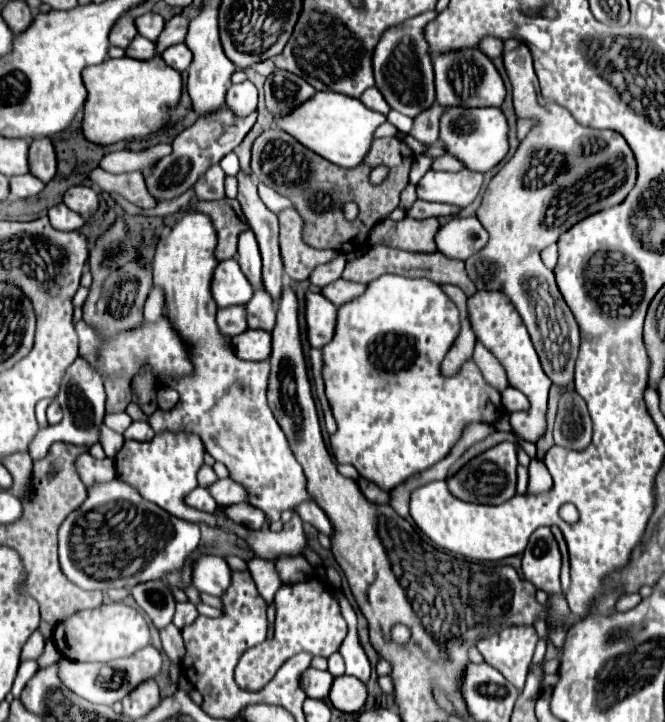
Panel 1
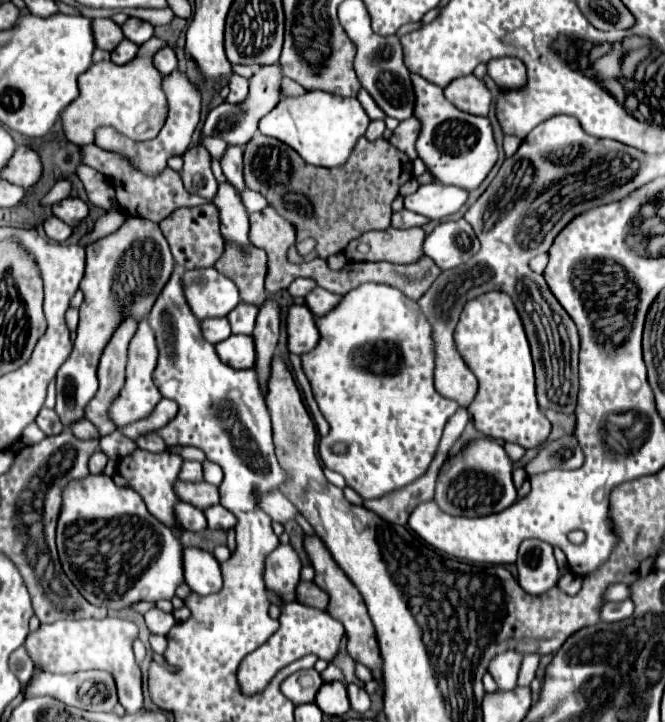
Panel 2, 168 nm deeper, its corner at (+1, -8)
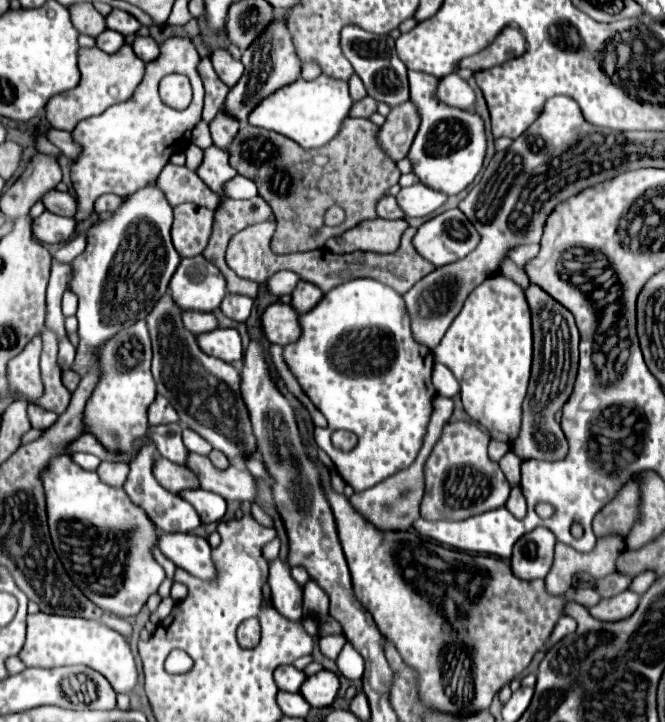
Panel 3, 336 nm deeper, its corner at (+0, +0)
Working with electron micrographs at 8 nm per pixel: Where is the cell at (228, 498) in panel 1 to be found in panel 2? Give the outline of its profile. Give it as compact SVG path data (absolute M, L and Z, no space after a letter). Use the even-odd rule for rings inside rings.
M183 482L175 484L175 496L179 500L195 504L195 508L207 508L213 504L219 504L219 490L213 484L207 482Z

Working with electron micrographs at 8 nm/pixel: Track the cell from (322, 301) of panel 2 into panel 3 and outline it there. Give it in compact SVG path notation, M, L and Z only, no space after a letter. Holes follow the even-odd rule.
M300 280L300 284L296 286L296 292L292 292L292 306L296 306L300 314L304 314L304 312L310 312L322 300L322 296L324 292L316 284Z

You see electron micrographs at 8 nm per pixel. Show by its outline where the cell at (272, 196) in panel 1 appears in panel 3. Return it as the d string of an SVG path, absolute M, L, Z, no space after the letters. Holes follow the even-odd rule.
M236 176L232 178L232 182L228 182L228 196L236 198L236 200L248 200L258 196L258 188L252 180L244 178L244 176Z

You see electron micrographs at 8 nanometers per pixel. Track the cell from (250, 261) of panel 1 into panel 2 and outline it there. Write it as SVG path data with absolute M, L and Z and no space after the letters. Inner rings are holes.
M223 182L217 188L215 200L213 204L219 208L219 220L221 220L221 234L225 240L233 240L241 246L249 246L249 214L239 198L239 194L235 192L235 188L231 188L231 184Z

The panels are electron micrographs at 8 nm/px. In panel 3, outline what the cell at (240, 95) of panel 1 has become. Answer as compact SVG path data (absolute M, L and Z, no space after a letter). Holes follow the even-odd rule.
M214 50L212 56L210 56L212 64L214 64L214 70L216 74L220 76L220 80L224 80L224 84L228 88L232 88L240 78L242 78L242 72L244 72L244 66L240 60L234 60L228 50Z

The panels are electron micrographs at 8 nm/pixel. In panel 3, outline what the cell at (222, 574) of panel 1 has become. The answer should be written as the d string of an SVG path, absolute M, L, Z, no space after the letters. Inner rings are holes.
M160 534L158 548L178 568L184 568L200 580L214 580L218 570L212 560L212 548L206 538L196 534Z

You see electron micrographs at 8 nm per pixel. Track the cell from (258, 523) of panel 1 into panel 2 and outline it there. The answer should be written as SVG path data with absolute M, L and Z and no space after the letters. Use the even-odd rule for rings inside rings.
M217 504L215 508L205 508L203 514L207 516L207 526L209 528L221 528L221 530L229 530L235 526L235 516L225 510L221 504Z

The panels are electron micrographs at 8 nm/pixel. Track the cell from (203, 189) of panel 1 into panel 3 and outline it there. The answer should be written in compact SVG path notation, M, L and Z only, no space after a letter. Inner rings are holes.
M190 144L184 154L186 154L186 168L196 172L204 160L204 150L200 150L196 144Z

